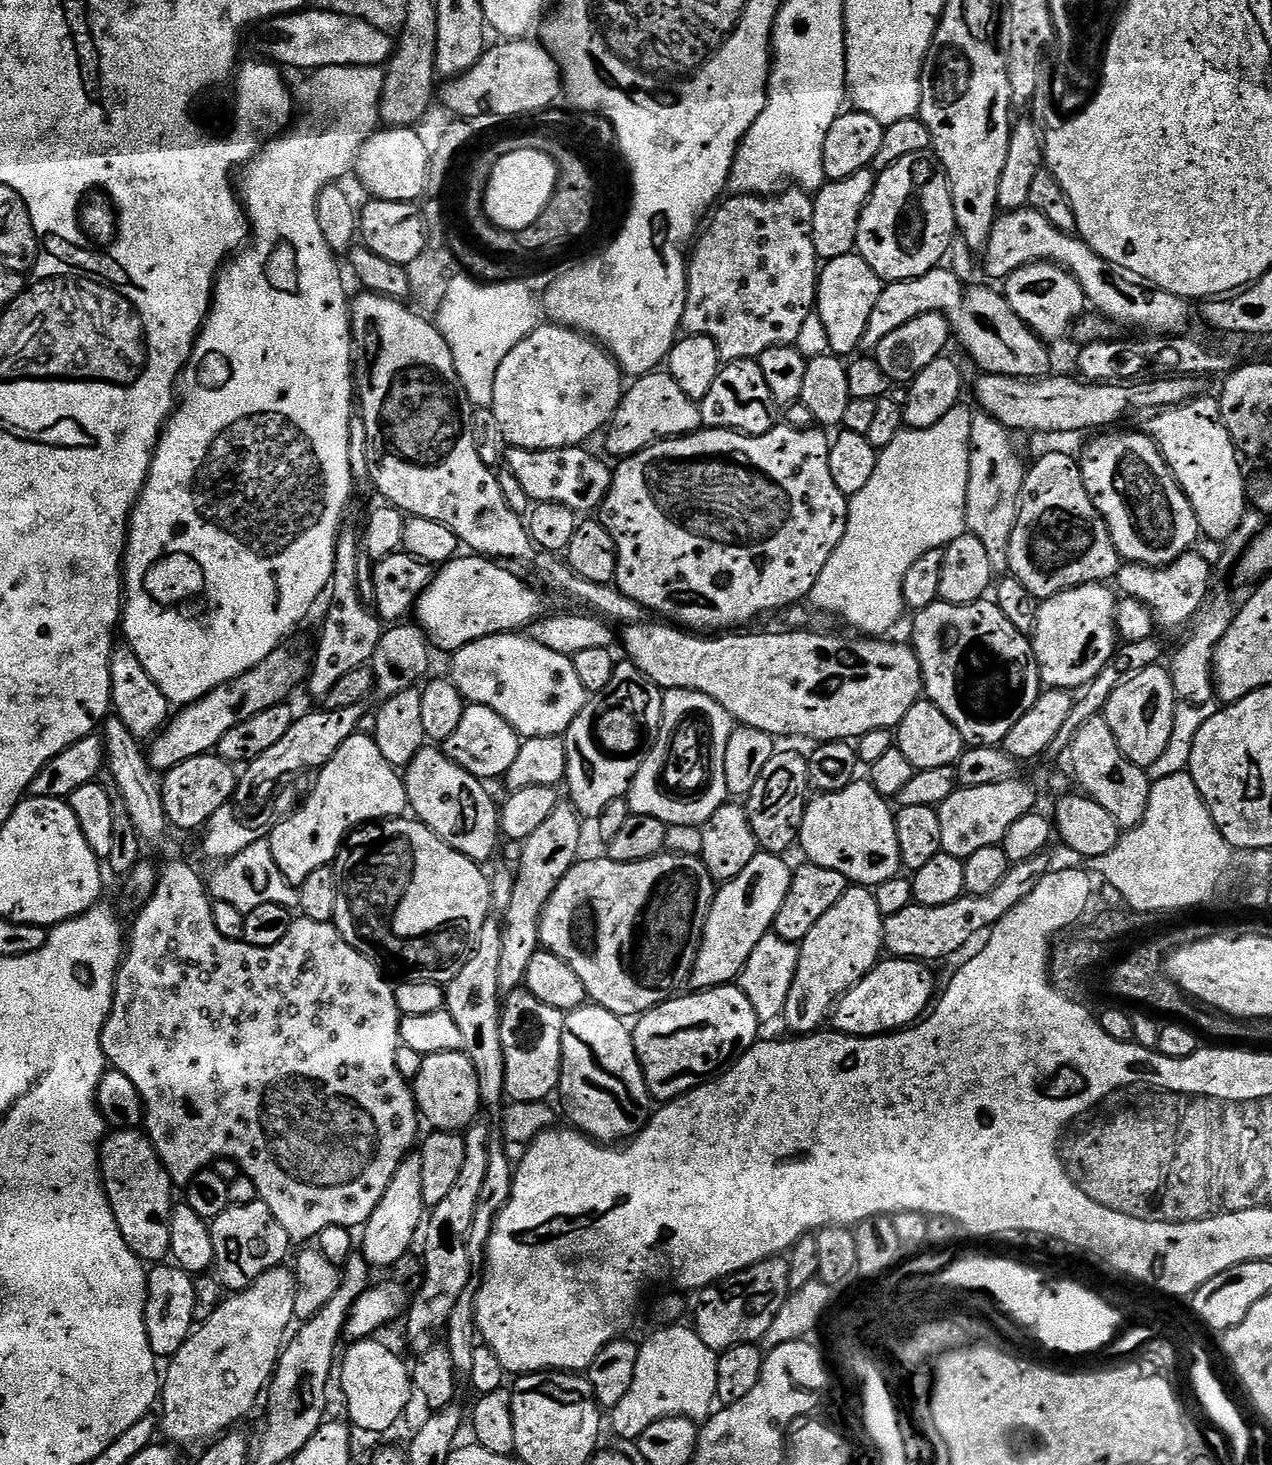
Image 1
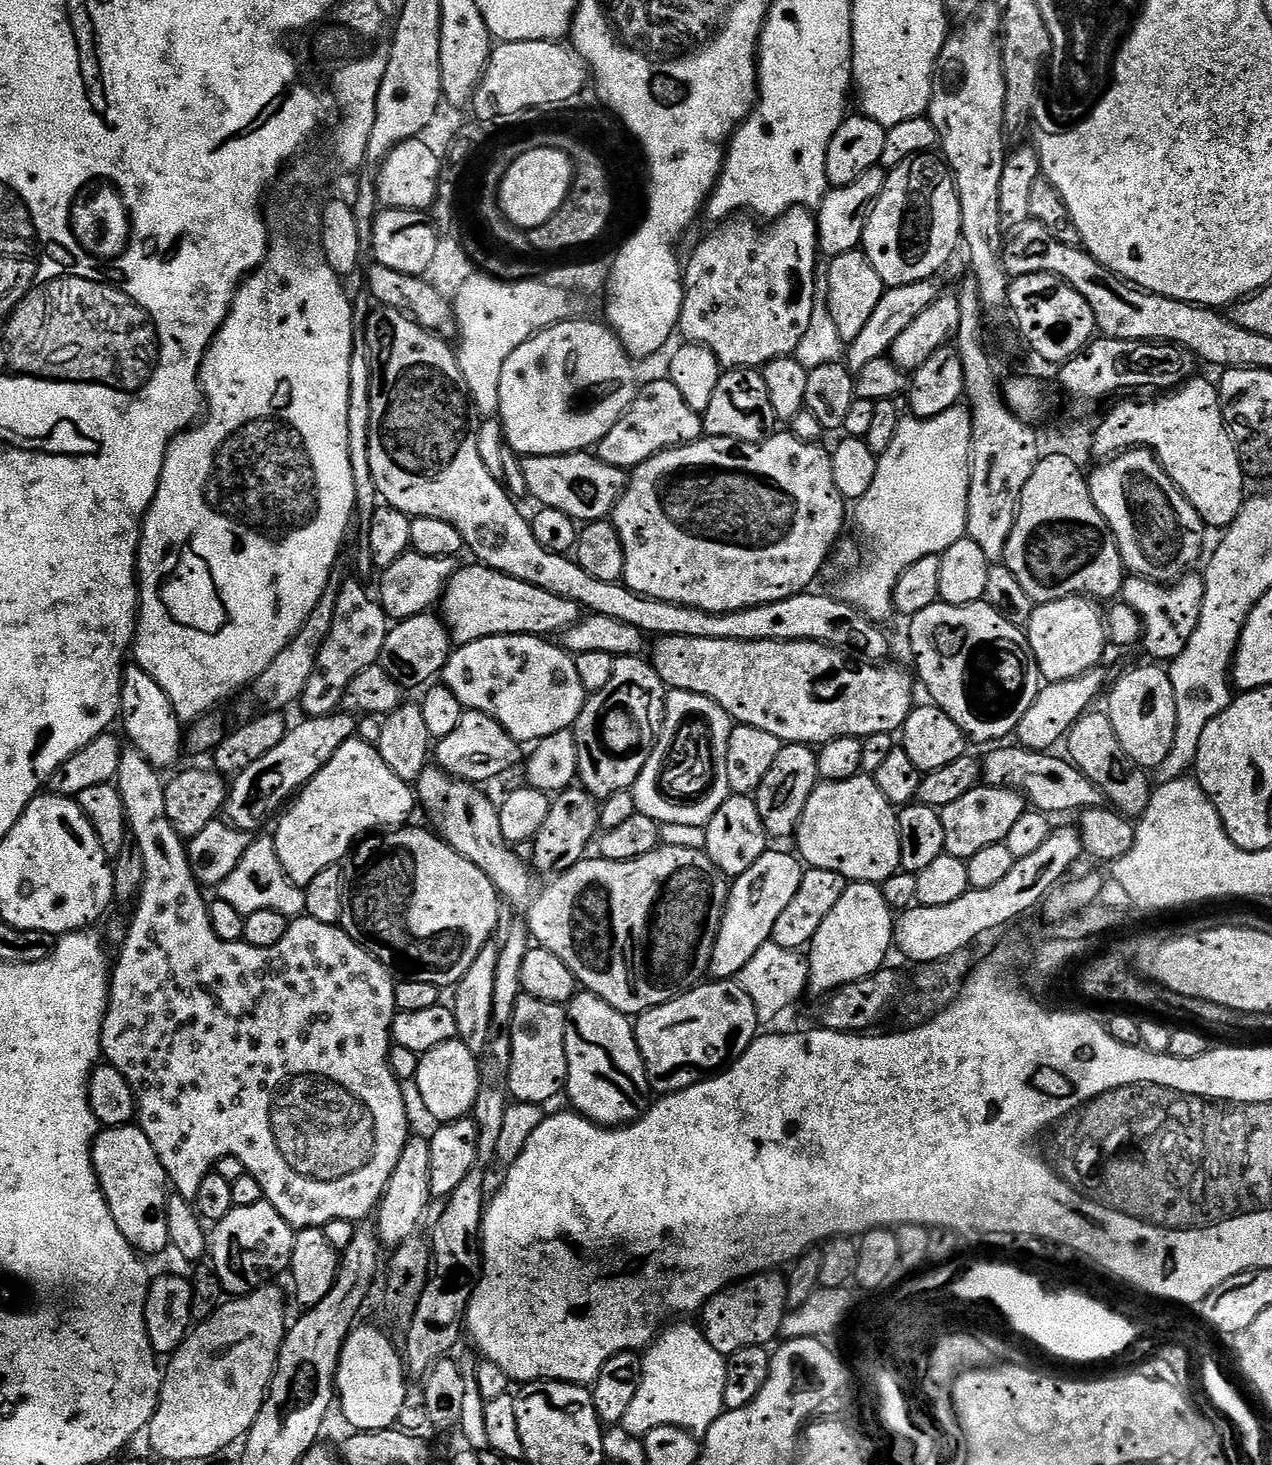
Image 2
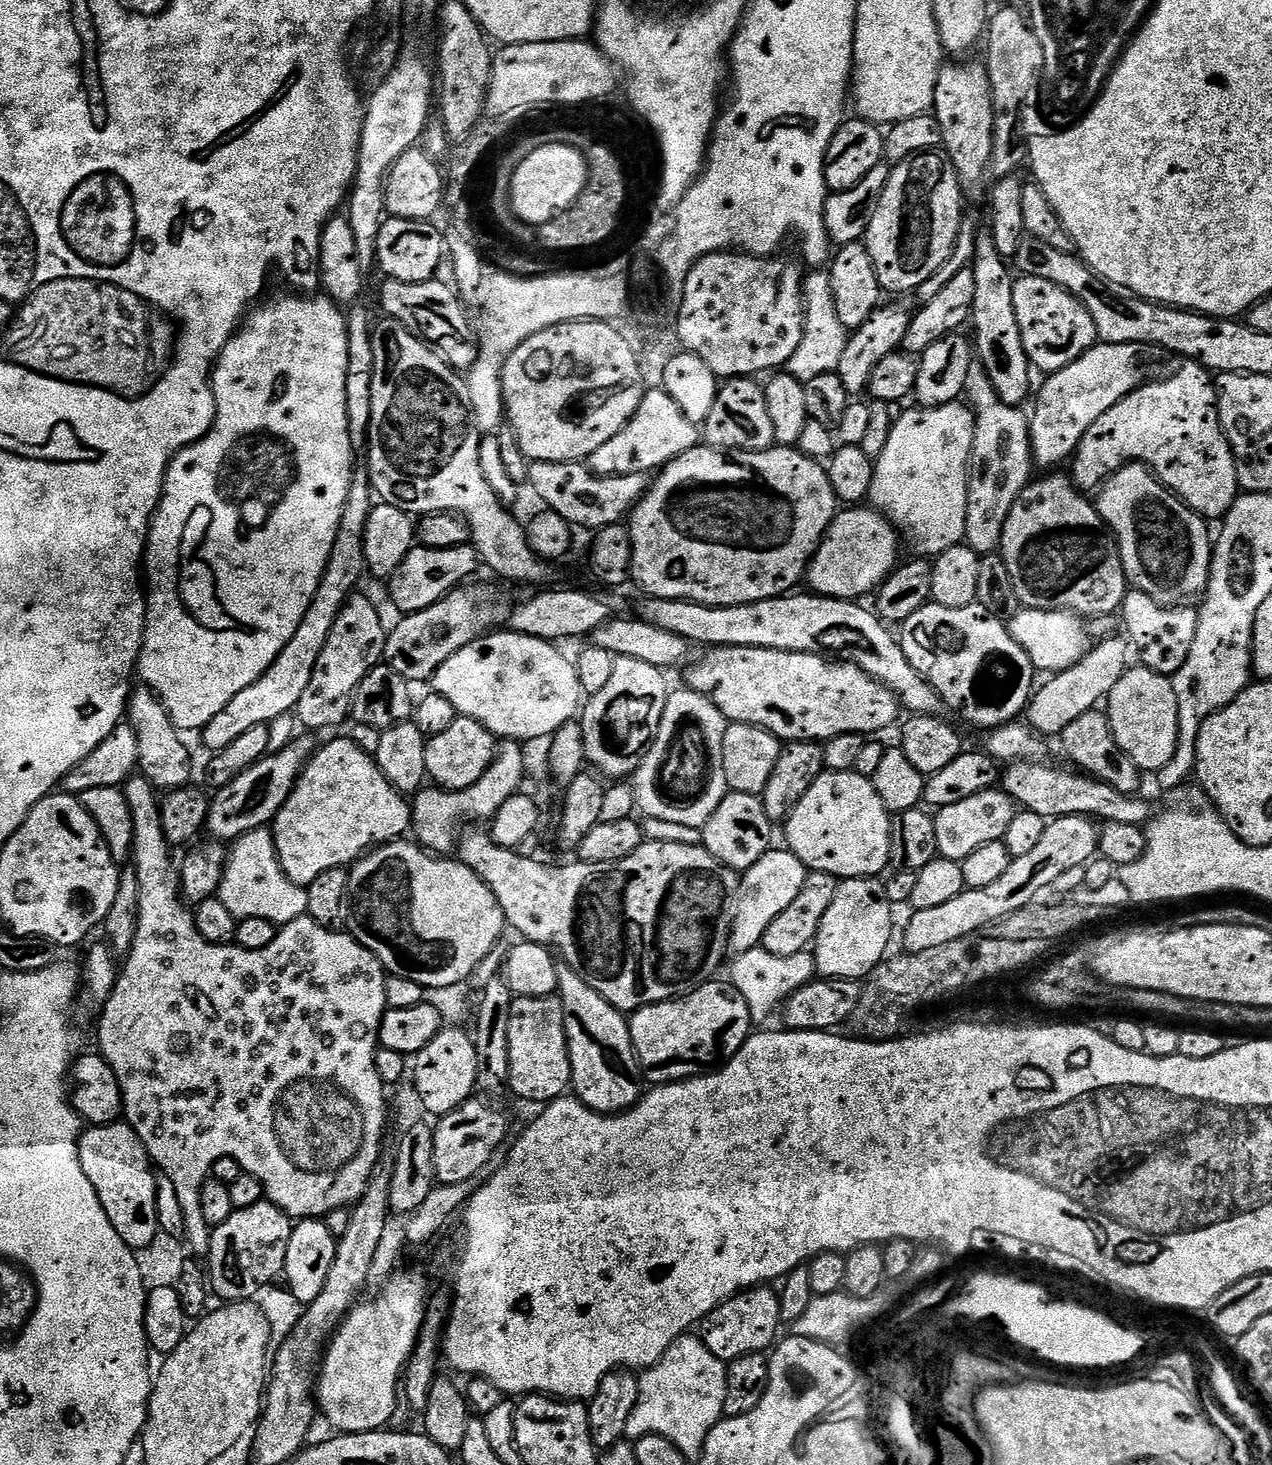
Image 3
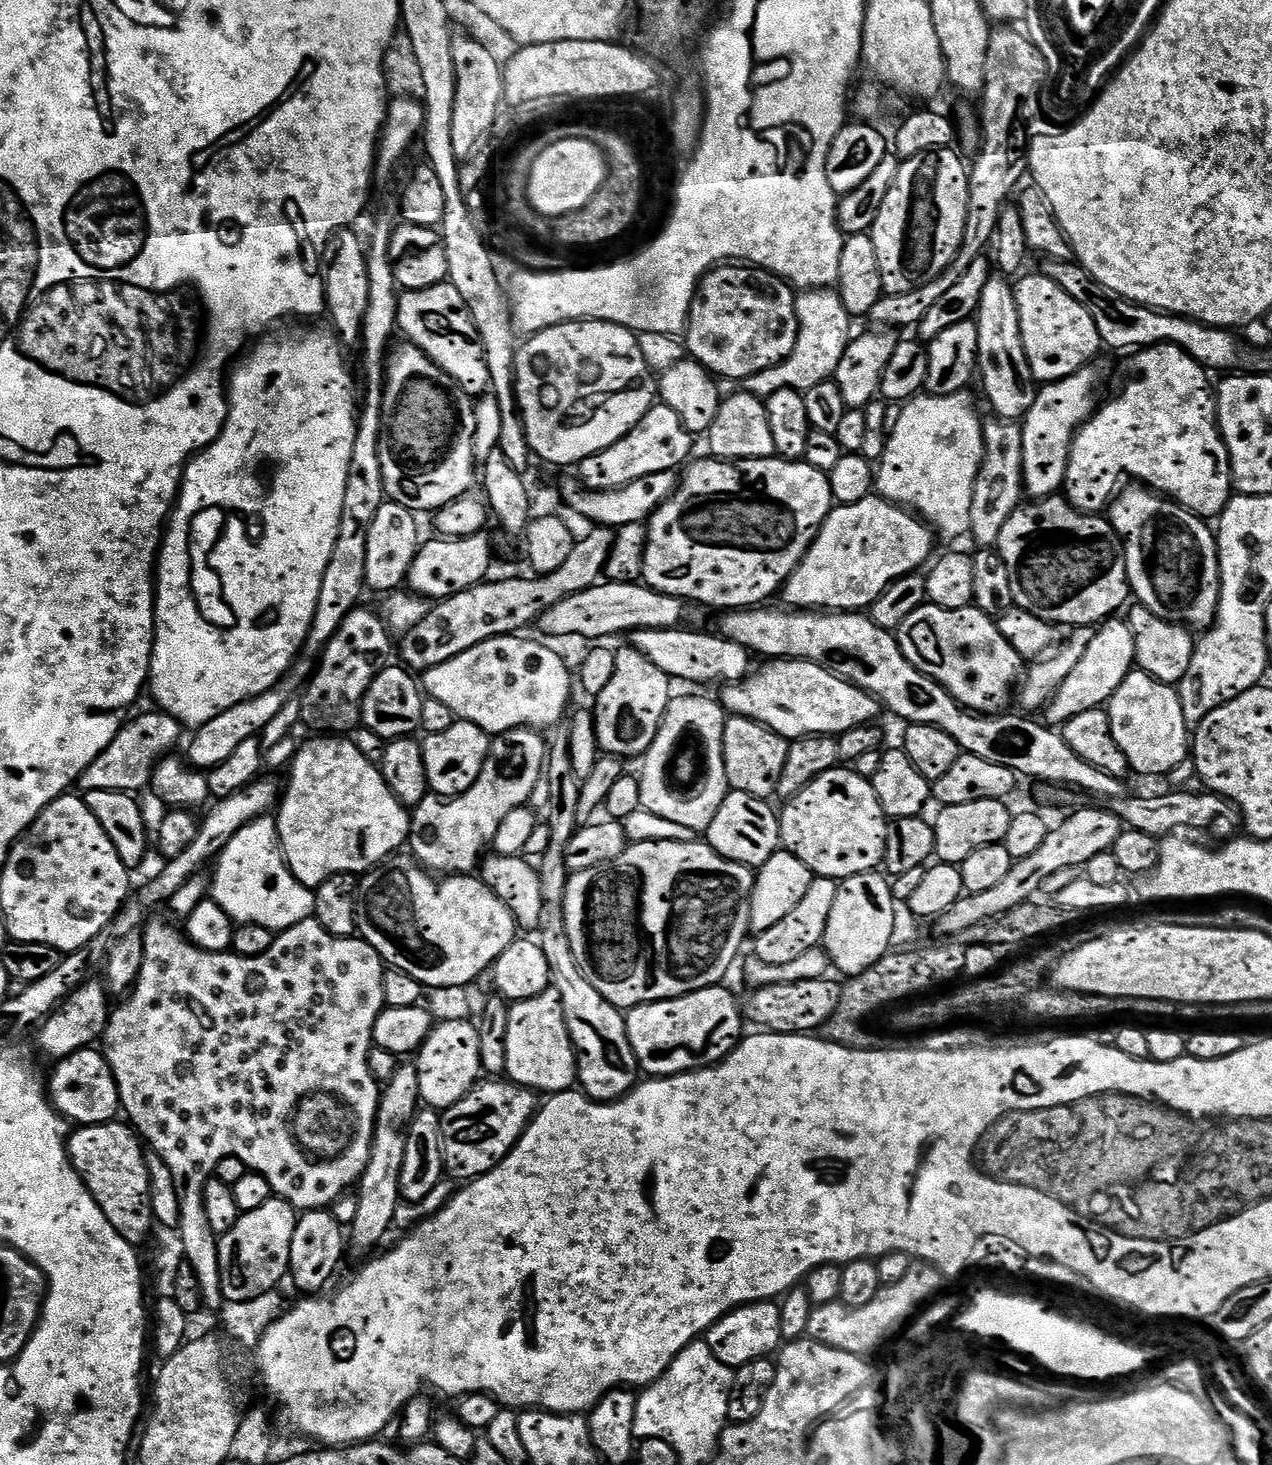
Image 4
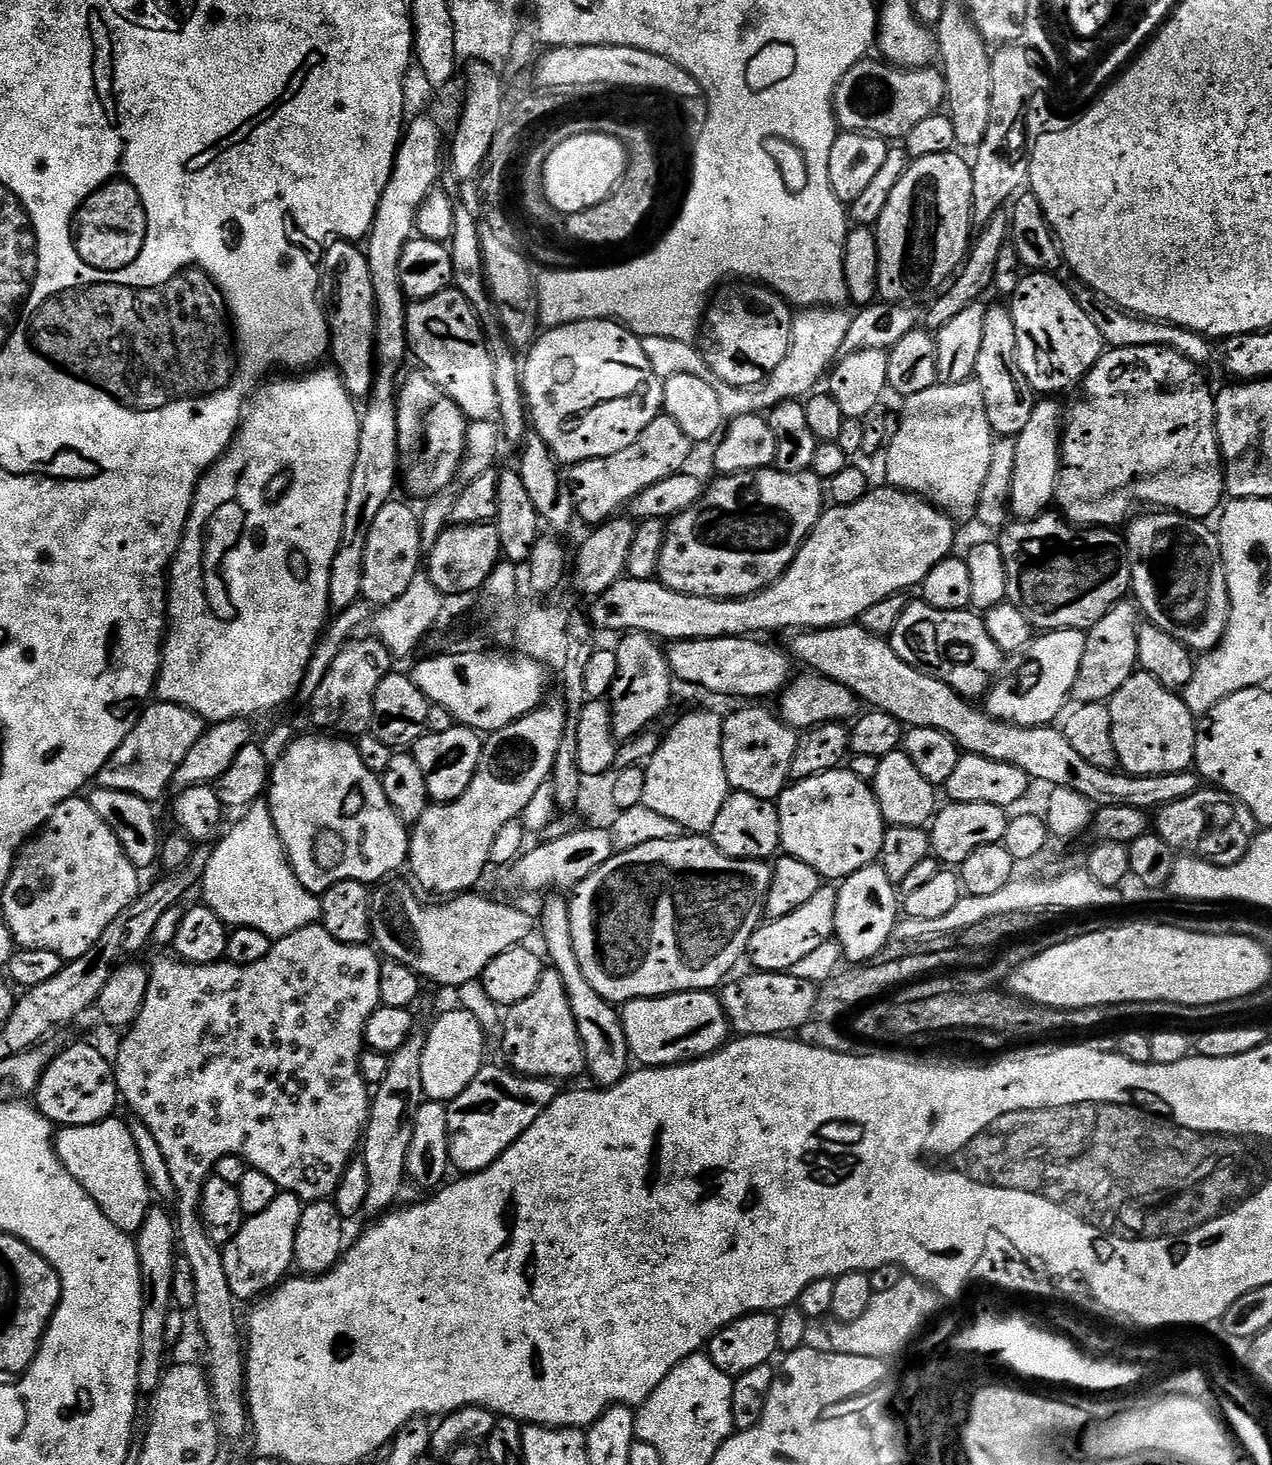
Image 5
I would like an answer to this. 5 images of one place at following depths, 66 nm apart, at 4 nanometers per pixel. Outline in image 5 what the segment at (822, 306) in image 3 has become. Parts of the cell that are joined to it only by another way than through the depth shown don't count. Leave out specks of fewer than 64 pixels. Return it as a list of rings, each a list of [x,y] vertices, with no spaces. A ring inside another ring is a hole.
[[[807,308],[797,311],[792,320],[792,340],[791,348],[787,352],[786,358],[770,372],[765,380],[758,387],[748,385],[746,387],[734,387],[726,383],[725,380],[719,380],[715,383],[718,390],[719,402],[724,419],[729,420],[734,417],[744,417],[746,414],[762,414],[771,411],[775,405],[782,401],[795,400],[807,397],[816,387],[819,381],[827,375],[827,372],[833,367],[833,364],[842,354],[842,343],[846,340],[847,331],[850,328],[851,315],[845,313],[842,308]]]

